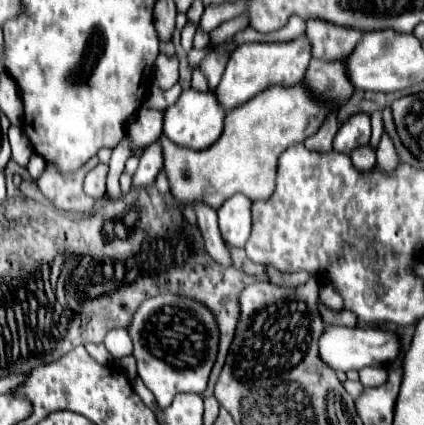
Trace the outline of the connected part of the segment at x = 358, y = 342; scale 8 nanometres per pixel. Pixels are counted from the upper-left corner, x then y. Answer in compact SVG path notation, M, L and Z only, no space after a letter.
M329 326L323 330L319 338L319 358L329 366L331 370L339 372L349 372L349 370L361 370L365 366L383 366L391 362L399 352L399 340L395 334L381 330L381 328L371 328L371 326L355 326L355 328L345 328L345 326Z

